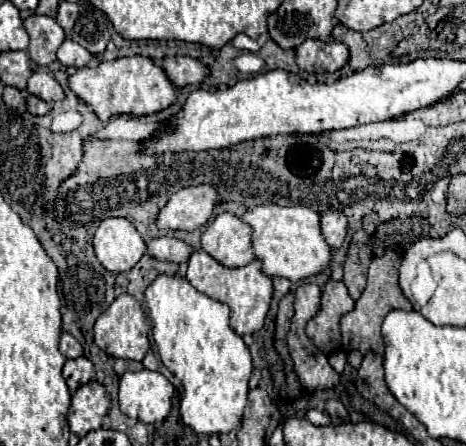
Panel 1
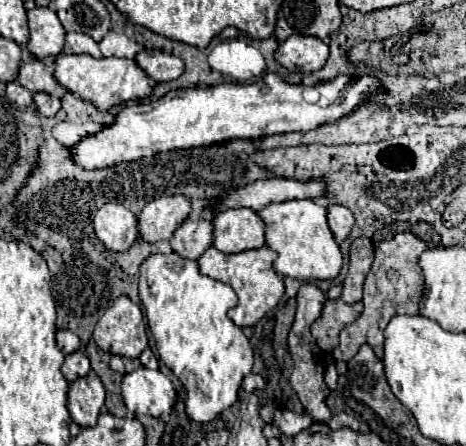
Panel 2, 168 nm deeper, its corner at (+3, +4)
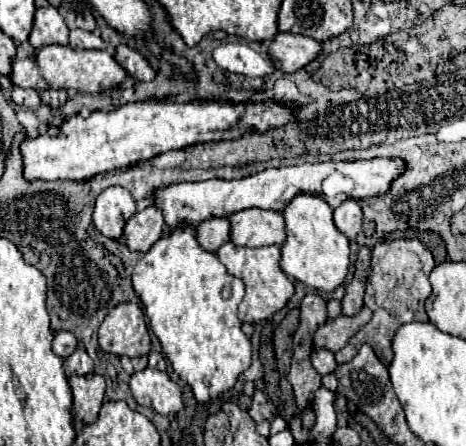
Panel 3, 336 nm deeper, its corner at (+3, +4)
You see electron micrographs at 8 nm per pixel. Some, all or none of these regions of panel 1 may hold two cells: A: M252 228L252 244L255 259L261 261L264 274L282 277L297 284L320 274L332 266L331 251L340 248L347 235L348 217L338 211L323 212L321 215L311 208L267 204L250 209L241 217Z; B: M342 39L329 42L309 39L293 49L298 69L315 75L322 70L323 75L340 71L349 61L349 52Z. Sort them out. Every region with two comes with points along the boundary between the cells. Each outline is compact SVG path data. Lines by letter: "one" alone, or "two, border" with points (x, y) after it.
A: two, border (321, 215), (320, 231), (332, 249)
B: one

